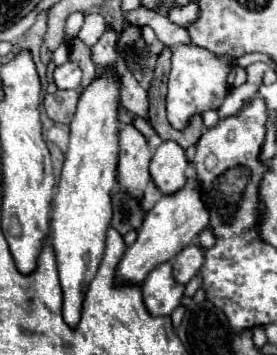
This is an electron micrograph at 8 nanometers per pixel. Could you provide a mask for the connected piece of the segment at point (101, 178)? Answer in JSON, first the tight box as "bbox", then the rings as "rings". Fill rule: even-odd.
{"bbox":[52,66,120,328],"rings":[[[112,66],[100,68],[98,76],[84,88],[78,110],[70,122],[70,146],[66,152],[58,196],[52,204],[52,248],[56,252],[60,284],[64,290],[64,320],[76,328],[84,292],[96,276],[104,254],[106,230],[112,218],[110,192],[118,172],[118,110],[120,110],[120,76]]]}

